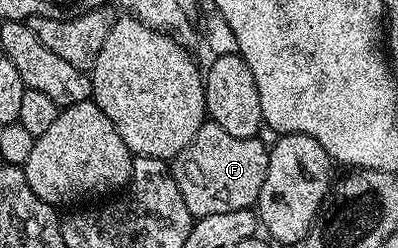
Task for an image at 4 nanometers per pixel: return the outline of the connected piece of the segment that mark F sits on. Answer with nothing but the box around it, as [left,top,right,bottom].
[170,122,269,217]

